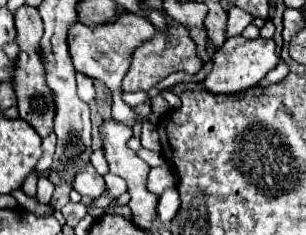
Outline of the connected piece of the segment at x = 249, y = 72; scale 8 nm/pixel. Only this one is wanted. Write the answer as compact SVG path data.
M242 35L228 37L226 43L214 55L214 67L204 81L204 87L212 93L238 93L258 85L270 69L276 67L278 55L274 51L274 39L244 39Z

